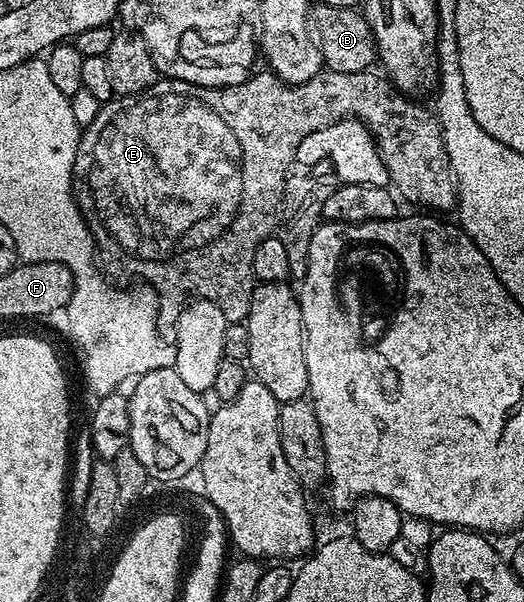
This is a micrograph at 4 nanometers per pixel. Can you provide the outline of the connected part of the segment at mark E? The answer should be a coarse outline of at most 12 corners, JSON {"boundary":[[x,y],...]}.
{"boundary":[[376,71],[158,79],[83,129],[106,269],[249,317],[299,142],[364,122],[452,213],[436,115]]}

